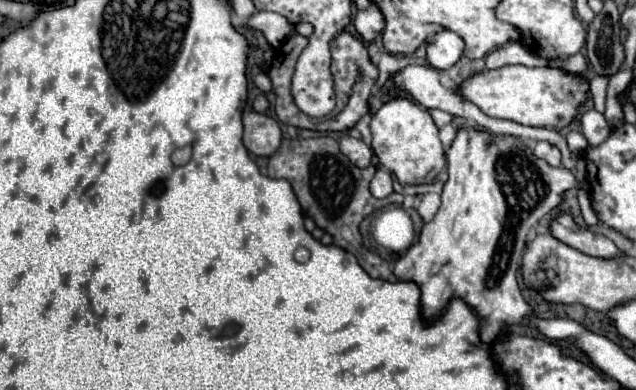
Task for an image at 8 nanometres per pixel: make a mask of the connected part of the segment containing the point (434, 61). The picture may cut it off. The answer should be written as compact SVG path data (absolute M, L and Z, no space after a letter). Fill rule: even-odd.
M450 30L434 34L426 44L426 60L436 70L452 68L464 54L464 40Z

